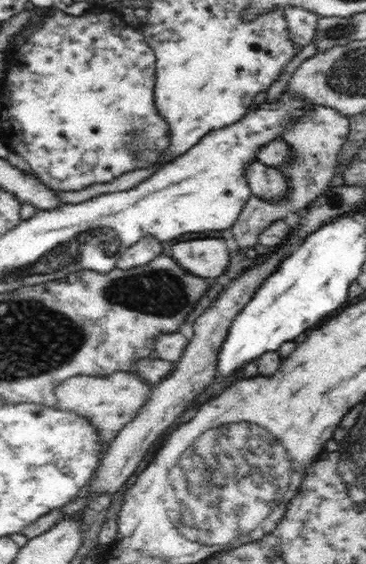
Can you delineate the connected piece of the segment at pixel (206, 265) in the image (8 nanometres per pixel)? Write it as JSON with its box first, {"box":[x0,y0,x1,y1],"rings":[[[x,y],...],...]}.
{"box":[171,235,231,278],"rings":[[[219,235],[180,241],[171,248],[171,256],[185,270],[201,278],[217,278],[229,265],[231,242]]]}

